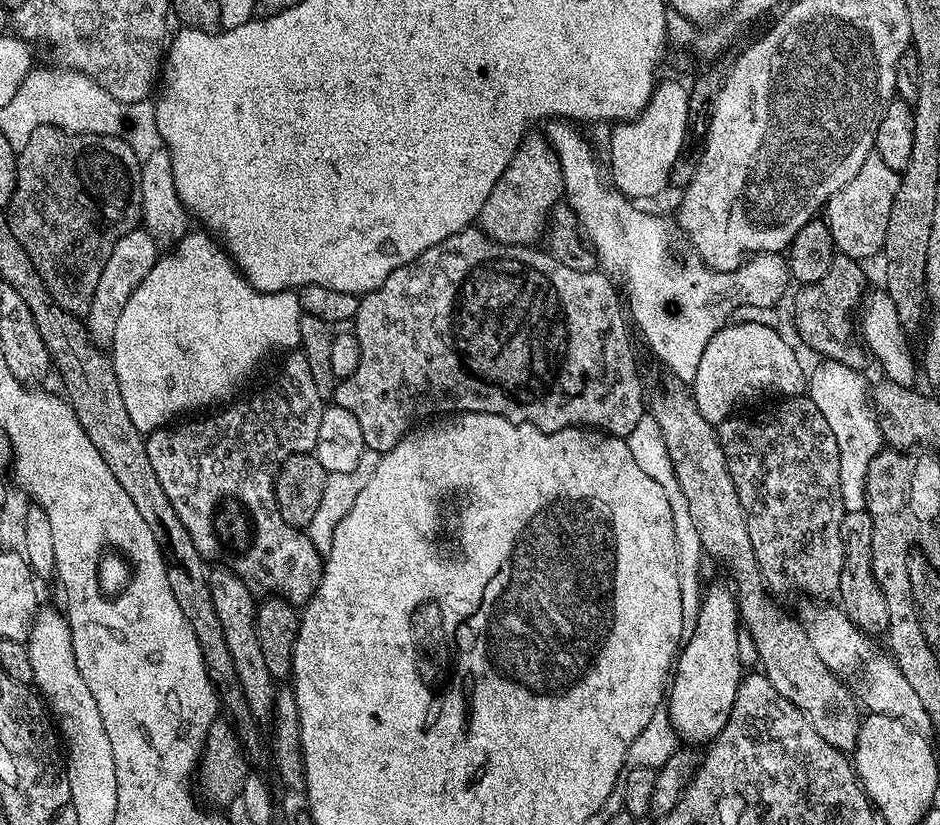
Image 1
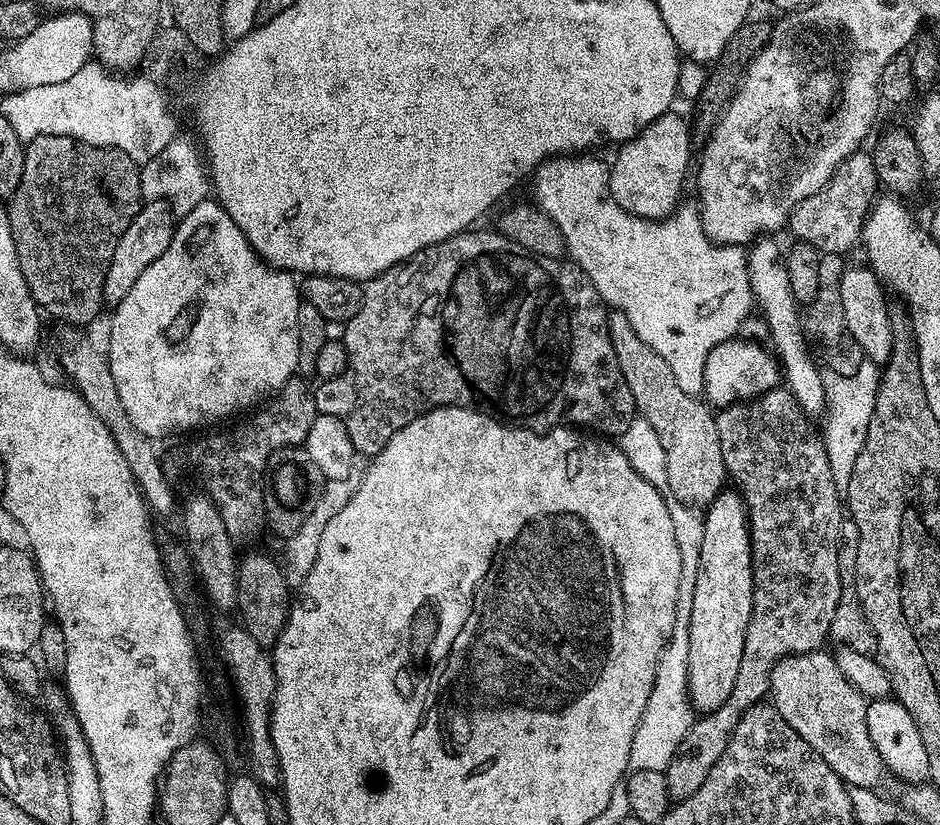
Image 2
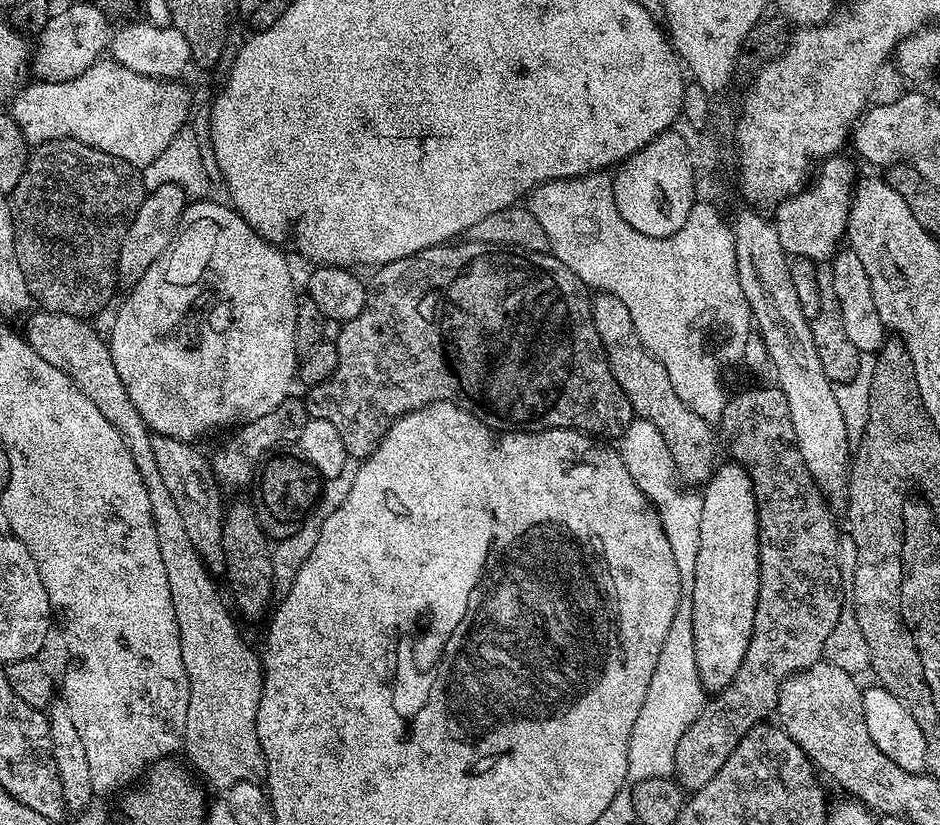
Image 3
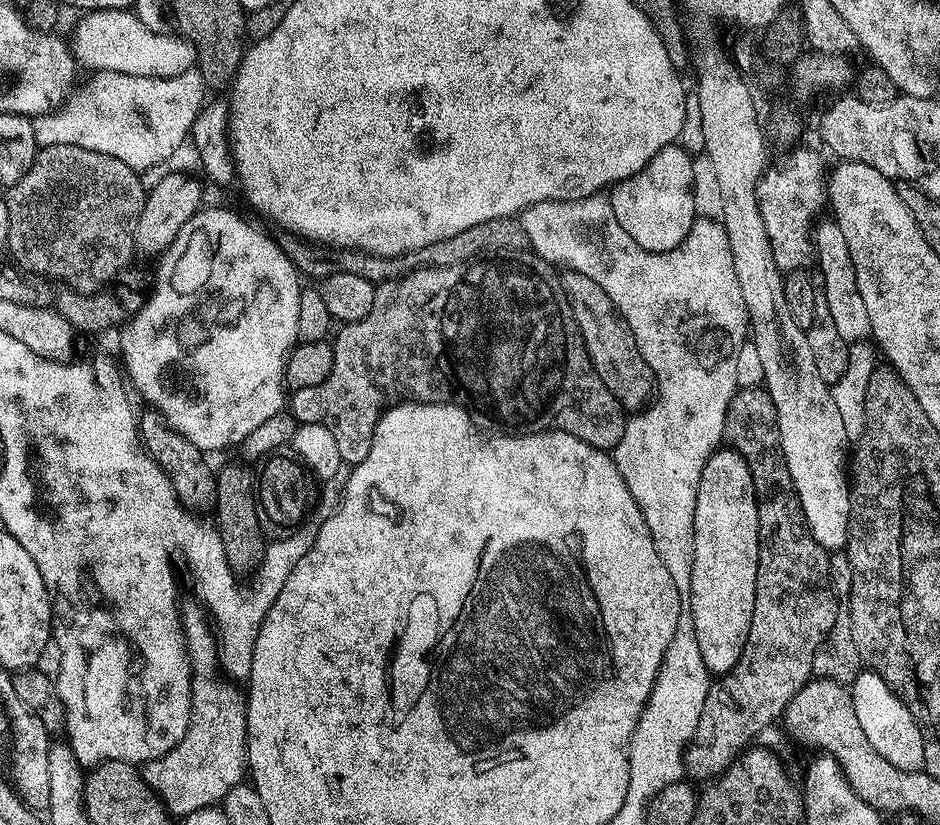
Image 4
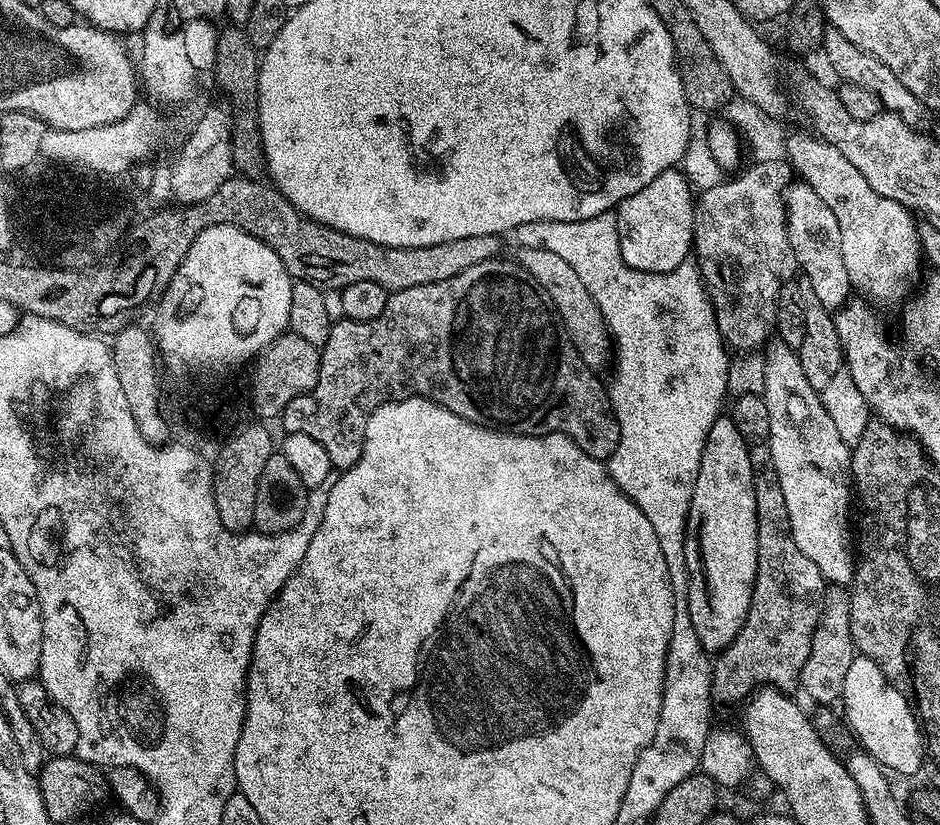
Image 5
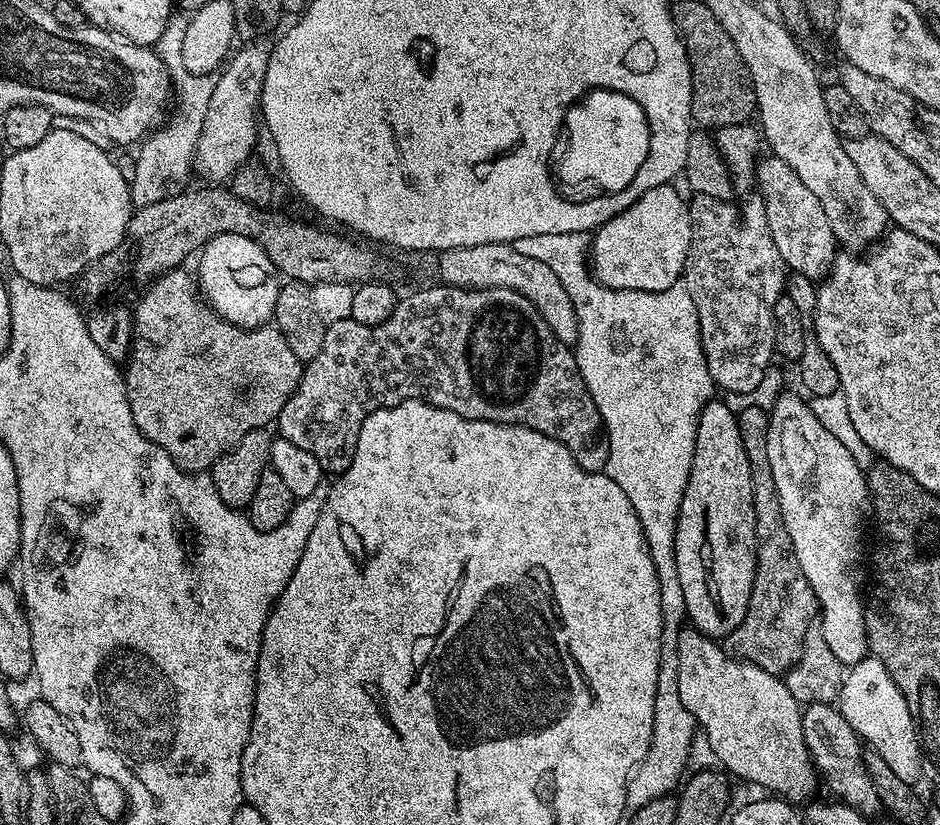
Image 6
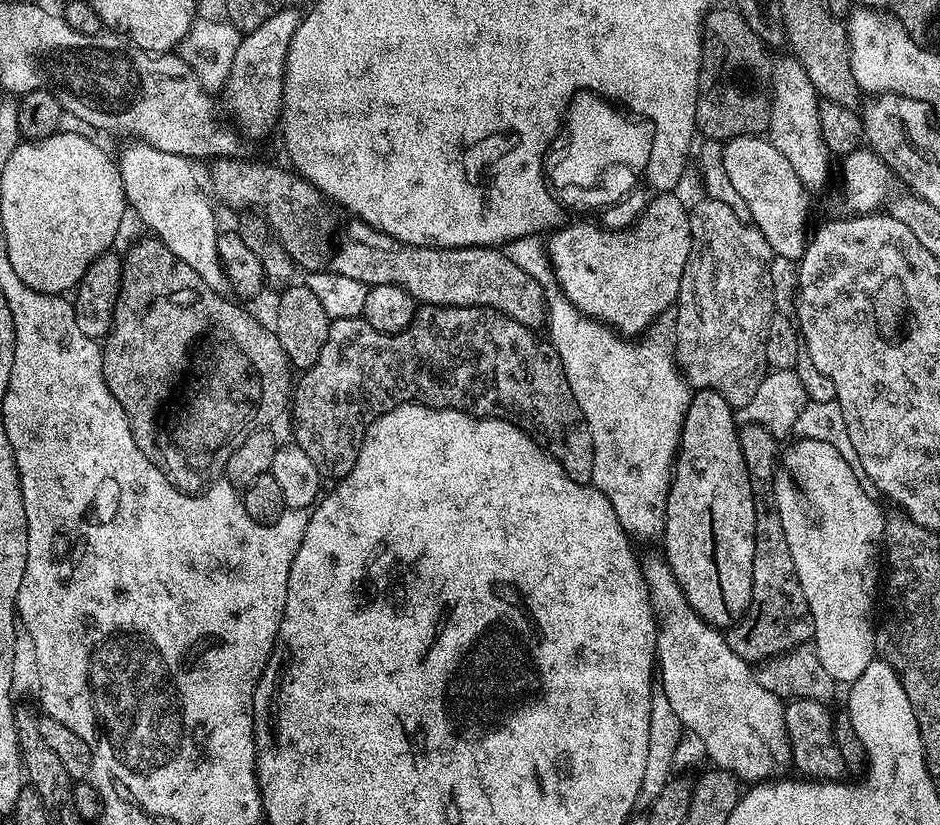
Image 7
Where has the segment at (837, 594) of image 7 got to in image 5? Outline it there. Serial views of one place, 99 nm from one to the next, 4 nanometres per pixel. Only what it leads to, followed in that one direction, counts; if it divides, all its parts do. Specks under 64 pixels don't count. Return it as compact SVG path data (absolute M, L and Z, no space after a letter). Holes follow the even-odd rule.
M772 342L763 353L764 391L766 410L770 414L768 445L772 455L772 465L782 486L782 498L786 498L788 529L792 531L798 550L822 570L825 581L832 586L848 586L856 570L854 559L854 532L848 529L848 511L854 508L854 485L852 483L852 449L842 442L838 429L834 426L826 406L822 406L820 393L810 386L806 374L802 374L802 362L797 349L783 342Z

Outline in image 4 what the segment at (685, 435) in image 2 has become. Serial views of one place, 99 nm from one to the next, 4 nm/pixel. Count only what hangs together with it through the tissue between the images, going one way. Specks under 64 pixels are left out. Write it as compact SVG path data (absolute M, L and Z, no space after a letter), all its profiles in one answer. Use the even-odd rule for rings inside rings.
M571 270L559 273L560 285L568 299L576 329L582 334L584 349L588 352L588 361L598 378L618 398L625 410L640 410L649 403L654 392L654 381L650 366L642 358L638 346L634 342L634 334L630 334L630 326L620 317L620 312L610 302L610 294L598 286L586 274L578 274Z

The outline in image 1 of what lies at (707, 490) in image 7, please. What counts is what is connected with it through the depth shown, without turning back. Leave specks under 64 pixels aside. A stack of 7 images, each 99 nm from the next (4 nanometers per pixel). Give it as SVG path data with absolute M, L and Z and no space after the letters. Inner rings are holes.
M712 584L709 588L707 585L694 634L683 641L666 692L666 711L677 737L703 746L713 741L726 726L742 679L738 658L738 638L742 631L740 609L736 606L735 591L724 584Z

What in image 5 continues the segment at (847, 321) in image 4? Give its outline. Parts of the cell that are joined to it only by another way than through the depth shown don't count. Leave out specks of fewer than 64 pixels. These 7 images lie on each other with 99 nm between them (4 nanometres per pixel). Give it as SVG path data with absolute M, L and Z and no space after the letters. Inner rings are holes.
M793 182L784 193L784 215L788 218L788 244L794 250L799 271L804 272L807 287L818 294L818 302L829 310L839 310L848 303L854 289L850 274L846 274L846 262L842 259L842 234L838 230L838 218L834 218L830 206L814 194L809 184Z

